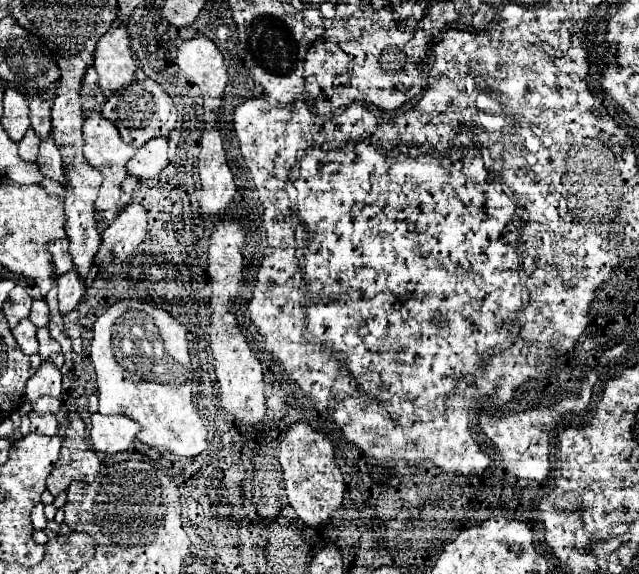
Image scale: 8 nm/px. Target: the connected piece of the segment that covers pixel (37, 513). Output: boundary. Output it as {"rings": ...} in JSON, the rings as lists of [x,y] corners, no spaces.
{"rings":[[[36,504],[36,506],[32,508],[32,524],[34,524],[36,530],[46,530],[46,522],[48,522],[48,520],[46,520],[42,508],[44,508],[42,504]]]}

